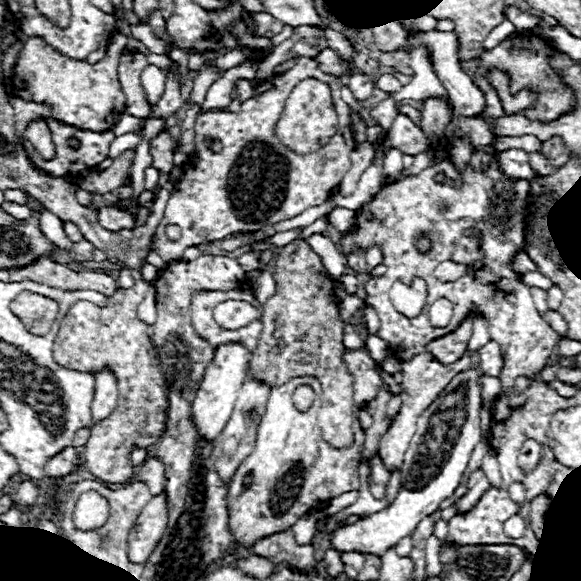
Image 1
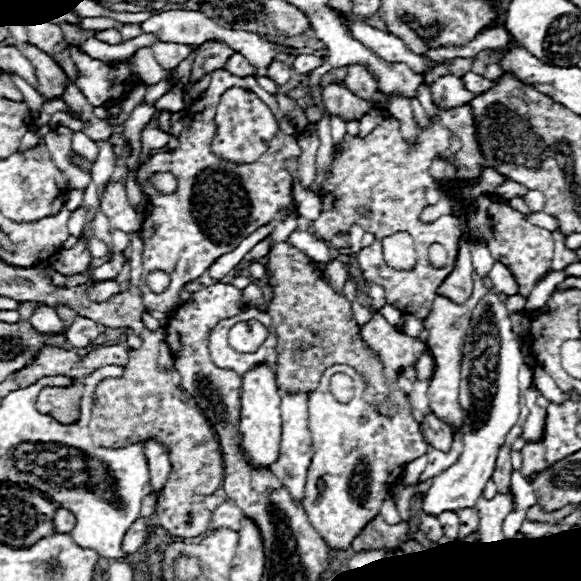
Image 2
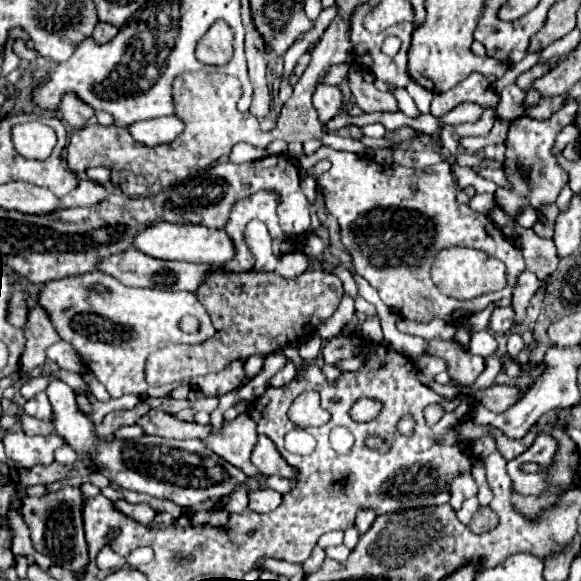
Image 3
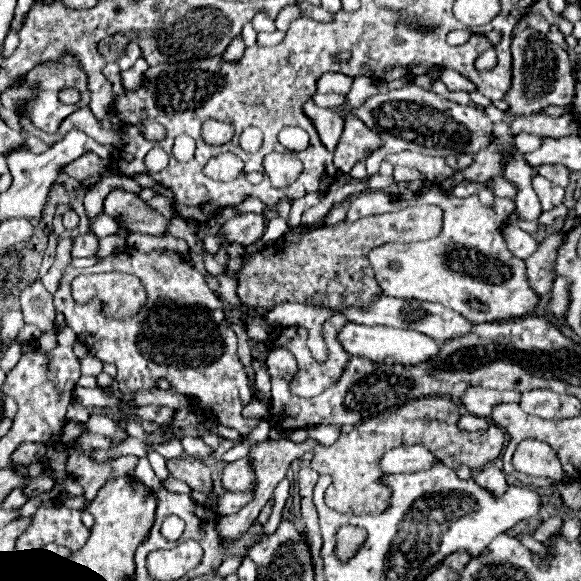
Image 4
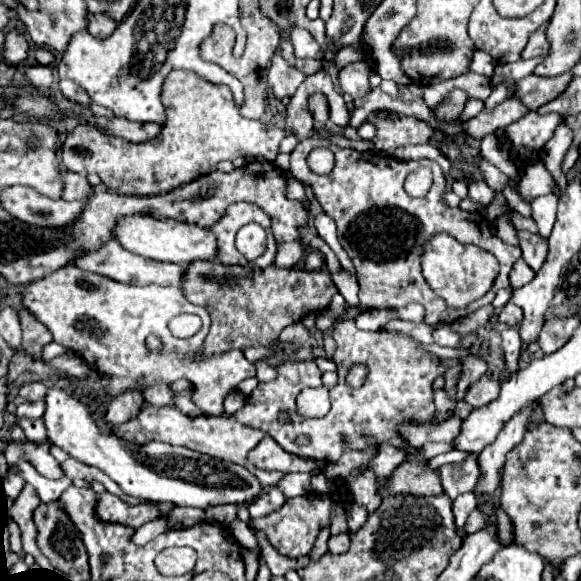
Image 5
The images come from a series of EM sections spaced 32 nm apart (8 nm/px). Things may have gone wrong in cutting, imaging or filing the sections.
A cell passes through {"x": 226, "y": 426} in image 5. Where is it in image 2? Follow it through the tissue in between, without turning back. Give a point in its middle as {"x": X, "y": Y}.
{"x": 447, "y": 325}

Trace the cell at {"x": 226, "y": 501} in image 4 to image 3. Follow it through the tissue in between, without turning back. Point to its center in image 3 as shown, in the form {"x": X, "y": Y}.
{"x": 338, "y": 73}

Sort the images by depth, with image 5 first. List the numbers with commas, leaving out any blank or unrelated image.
5, 2, 1, 3, 4

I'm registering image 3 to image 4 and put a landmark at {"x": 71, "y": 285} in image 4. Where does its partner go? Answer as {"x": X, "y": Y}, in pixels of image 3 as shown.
{"x": 510, "y": 280}

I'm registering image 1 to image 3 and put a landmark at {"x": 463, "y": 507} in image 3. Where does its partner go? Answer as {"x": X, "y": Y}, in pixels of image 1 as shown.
{"x": 538, "y": 167}

